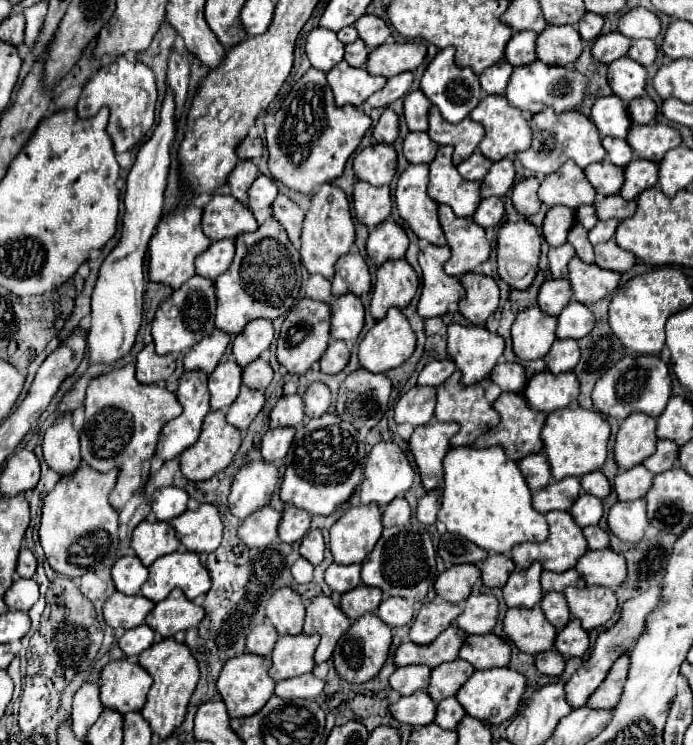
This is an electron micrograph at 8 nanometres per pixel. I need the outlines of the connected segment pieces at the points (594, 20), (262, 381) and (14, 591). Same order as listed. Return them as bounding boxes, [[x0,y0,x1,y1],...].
[[579,12,603,40],[243,358,273,390],[5,578,39,610]]

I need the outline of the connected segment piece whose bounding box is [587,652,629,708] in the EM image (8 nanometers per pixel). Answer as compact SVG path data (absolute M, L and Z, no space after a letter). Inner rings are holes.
M625 652L621 658L615 660L605 682L591 694L587 704L591 708L615 708L627 682L627 670L629 670L629 652Z

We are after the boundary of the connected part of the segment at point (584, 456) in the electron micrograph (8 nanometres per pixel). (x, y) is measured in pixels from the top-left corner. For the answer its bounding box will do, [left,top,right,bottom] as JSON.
[541,406,611,480]

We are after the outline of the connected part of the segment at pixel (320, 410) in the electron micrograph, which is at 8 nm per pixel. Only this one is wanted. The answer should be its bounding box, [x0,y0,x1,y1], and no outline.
[303,382,331,418]

